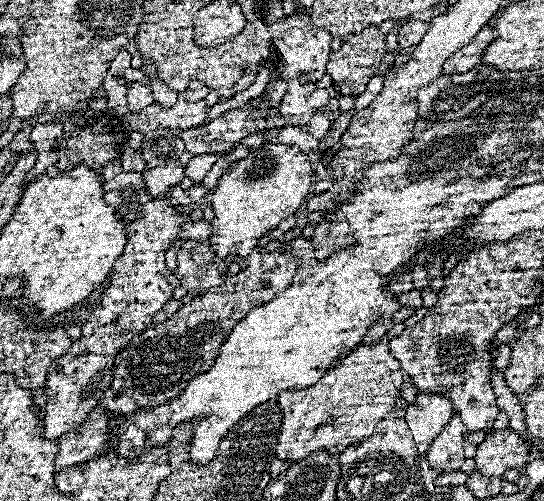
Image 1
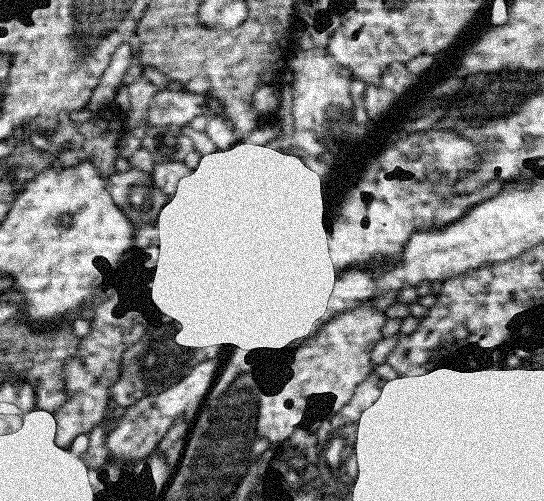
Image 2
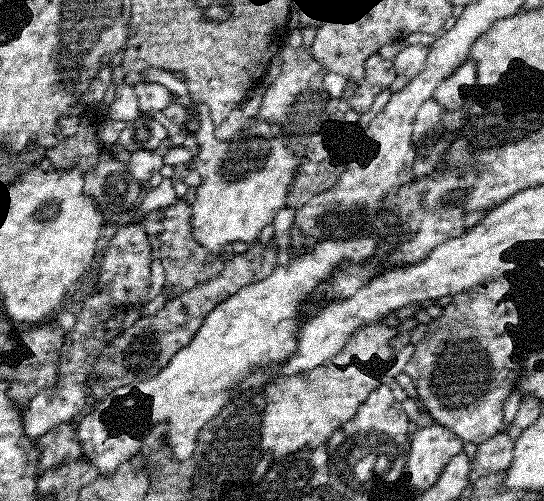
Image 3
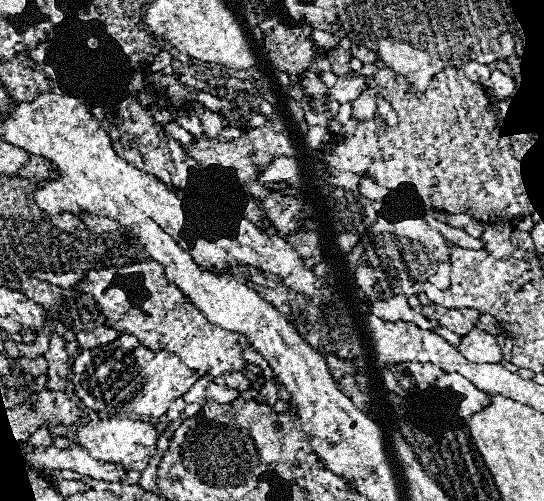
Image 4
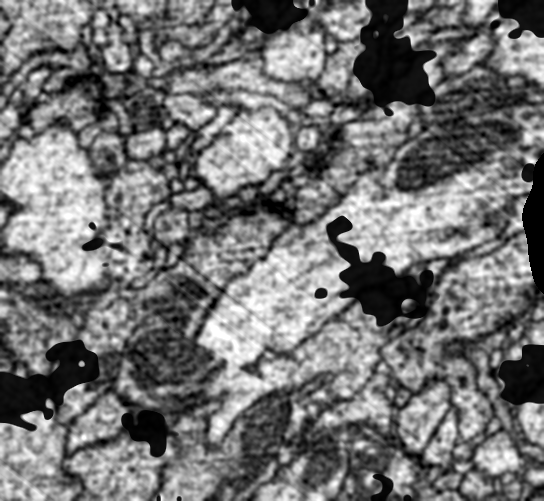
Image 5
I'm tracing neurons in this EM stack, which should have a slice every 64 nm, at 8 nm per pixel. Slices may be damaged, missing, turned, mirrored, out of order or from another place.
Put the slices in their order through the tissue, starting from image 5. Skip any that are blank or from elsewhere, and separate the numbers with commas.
5, 1, 2, 3, 4

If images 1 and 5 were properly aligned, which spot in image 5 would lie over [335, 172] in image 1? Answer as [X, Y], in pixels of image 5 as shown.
[328, 180]

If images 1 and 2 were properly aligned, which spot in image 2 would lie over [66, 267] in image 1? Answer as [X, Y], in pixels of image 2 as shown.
[72, 257]

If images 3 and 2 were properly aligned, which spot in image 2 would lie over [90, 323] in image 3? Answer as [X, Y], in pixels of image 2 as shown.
[107, 334]

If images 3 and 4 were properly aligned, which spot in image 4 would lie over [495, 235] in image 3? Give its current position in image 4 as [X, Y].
[371, 452]

